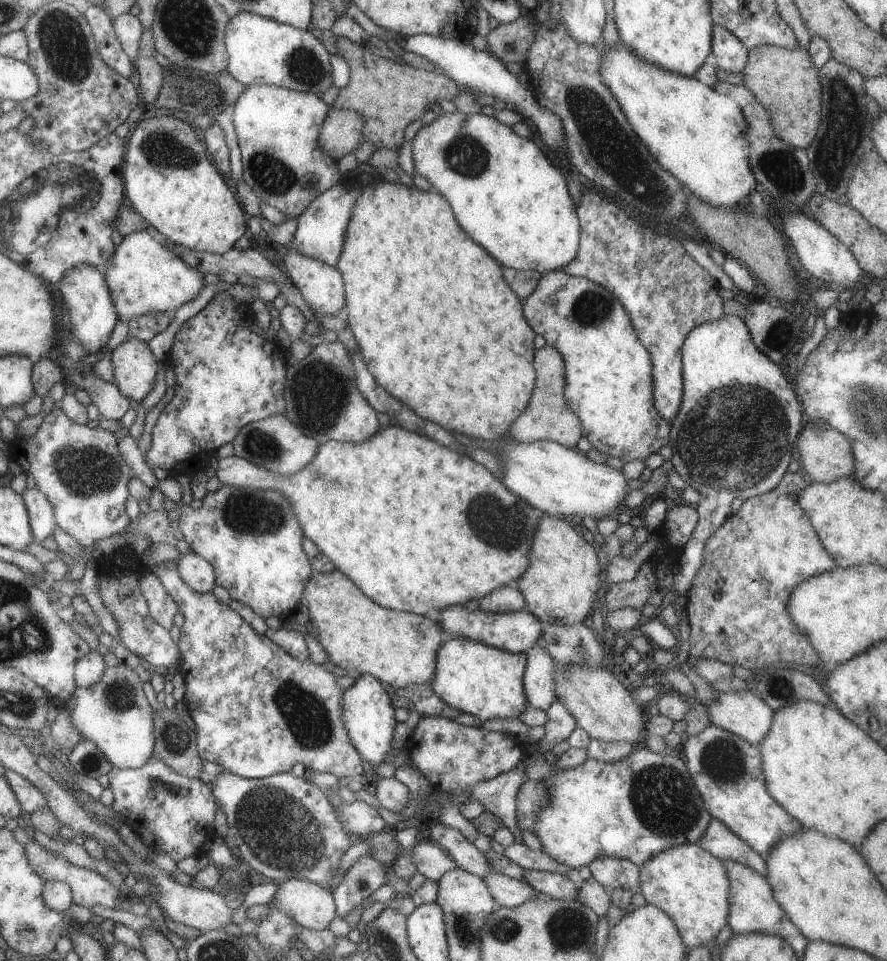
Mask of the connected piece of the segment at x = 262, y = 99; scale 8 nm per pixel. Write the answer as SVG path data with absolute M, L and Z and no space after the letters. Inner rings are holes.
M251 85L232 107L242 180L259 201L277 208L286 219L296 218L314 198L339 183L337 162L317 146L319 129L330 109L318 95L275 85Z

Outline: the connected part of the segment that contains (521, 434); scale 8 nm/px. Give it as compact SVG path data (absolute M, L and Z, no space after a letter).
M543 346L535 350L533 370L535 386L529 393L525 408L509 424L507 434L519 442L553 441L570 449L575 448L581 436L581 427L579 419L569 410L563 396L564 364L561 355L553 347Z

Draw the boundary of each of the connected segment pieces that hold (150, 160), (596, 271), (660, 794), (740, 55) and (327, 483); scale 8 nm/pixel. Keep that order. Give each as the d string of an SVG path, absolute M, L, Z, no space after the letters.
M170 115L137 121L127 140L122 164L124 198L157 232L184 249L222 255L245 234L247 215L232 184L217 172L195 131Z
M586 186L580 191L579 200L574 200L580 233L575 256L559 271L570 277L583 277L609 291L628 312L628 317L637 335L637 340L648 352L652 366L652 397L657 414L671 422L677 414L682 395L681 345L687 333L696 326L723 316L722 301L717 295L716 280L695 262L682 244L669 234L657 235L640 226L613 202L606 201L600 192Z
M641 745L635 747L630 753L613 762L603 762L591 757L587 757L581 764L568 769L557 769L551 775L541 781L546 789L546 796L550 801L544 807L538 810L538 815L534 820L532 830L533 834L540 842L540 850L543 850L550 859L561 865L567 866L569 869L579 868L579 866L588 865L595 857L611 855L614 857L630 860L633 864L639 866L643 864L649 857L677 845L685 843L695 843L700 839L702 832L705 830L710 814L705 810L703 799L698 795L697 789L694 787L690 774L686 769L684 759L678 751L665 753L653 753L647 747Z
M713 25L711 31L710 61L715 67L731 72L742 72L748 50L722 26Z
M399 425L387 426L374 432L368 439L357 443L346 442L341 444L334 440L328 440L325 444L320 444L317 452L313 455L313 460L309 460L303 468L290 475L280 475L271 472L263 467L258 467L252 462L231 455L219 460L214 475L222 485L234 487L245 487L259 489L262 491L279 491L289 502L293 514L296 516L297 524L300 524L304 536L315 544L317 550L325 555L333 564L334 568L347 576L357 588L375 604L394 611L413 613L414 615L433 615L443 607L449 605L463 605L471 599L479 600L484 594L498 589L500 586L514 584L517 577L526 569L528 565L526 552L532 541L534 530L536 529L541 512L534 509L507 490L499 479L483 465L464 455L453 452L453 449L445 448L425 436L416 432L408 431Z

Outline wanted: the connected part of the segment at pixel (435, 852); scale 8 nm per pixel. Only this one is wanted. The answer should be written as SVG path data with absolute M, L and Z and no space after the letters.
M435 842L416 843L411 850L411 862L425 879L437 882L445 872L457 867L453 859Z

